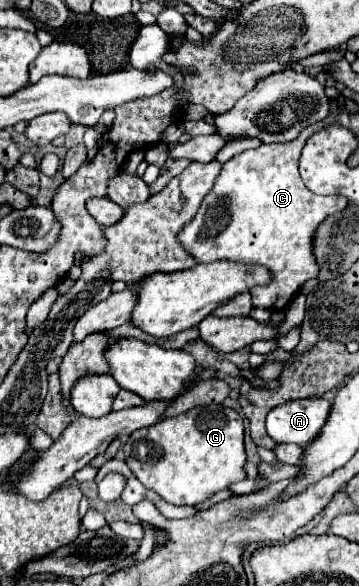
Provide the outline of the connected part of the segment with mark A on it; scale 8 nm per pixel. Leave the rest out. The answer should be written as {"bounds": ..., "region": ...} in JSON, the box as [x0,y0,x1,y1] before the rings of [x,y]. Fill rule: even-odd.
{"bounds":[266,397,330,447],"region":[[[308,397],[282,403],[266,417],[266,433],[276,443],[294,443],[306,447],[326,423],[330,401],[324,397]]]}

